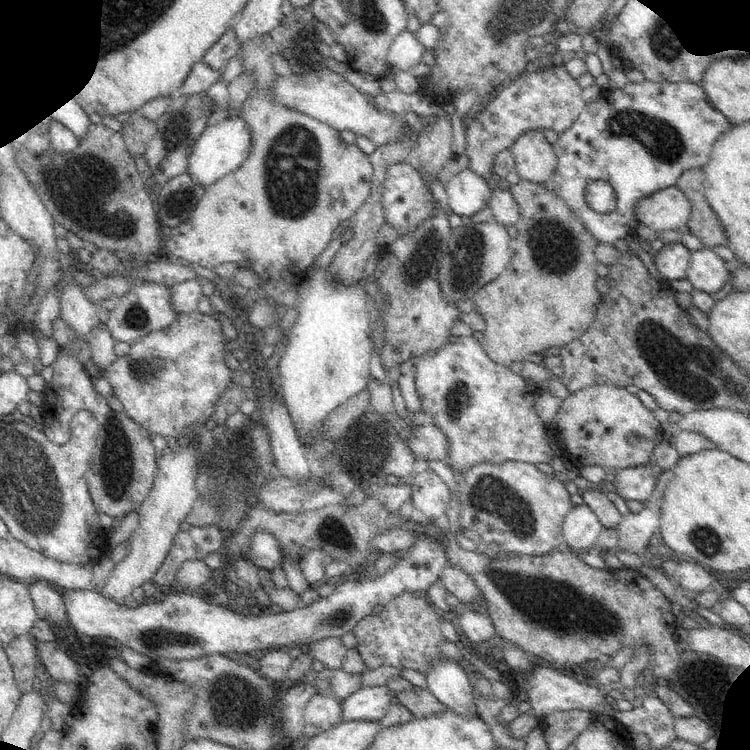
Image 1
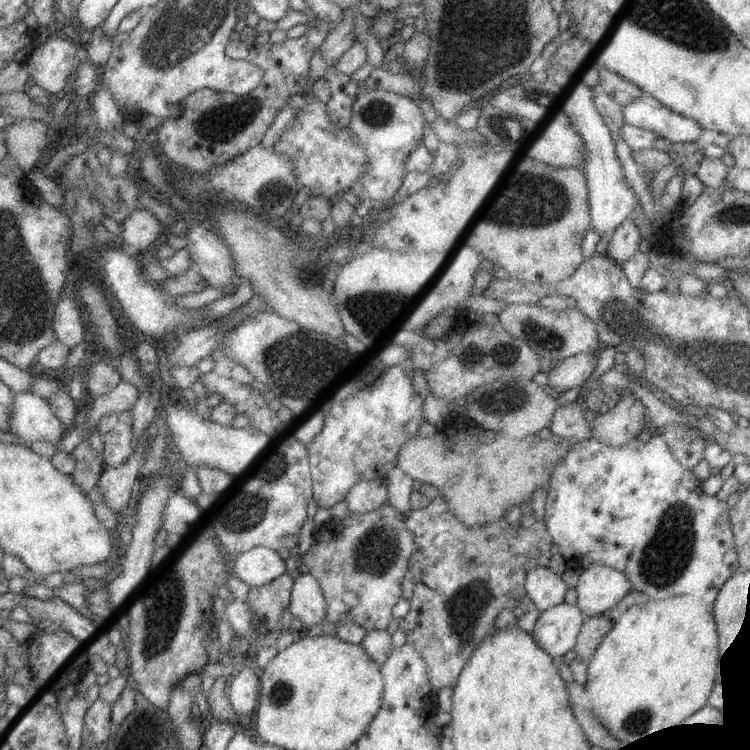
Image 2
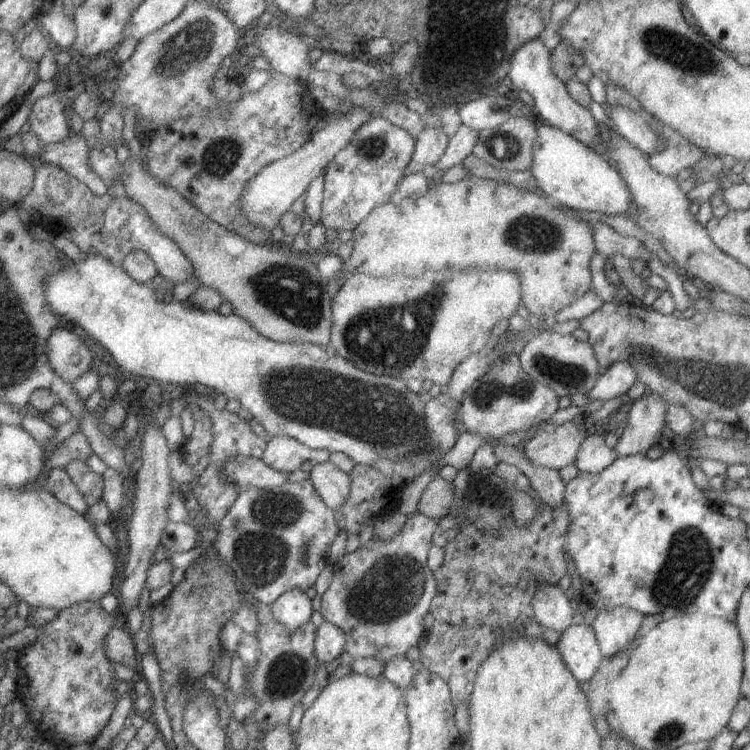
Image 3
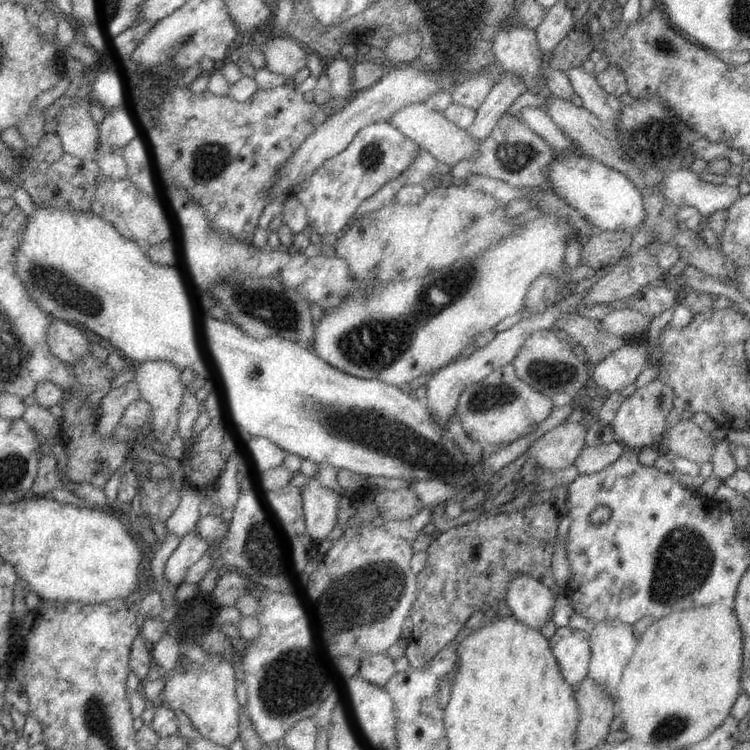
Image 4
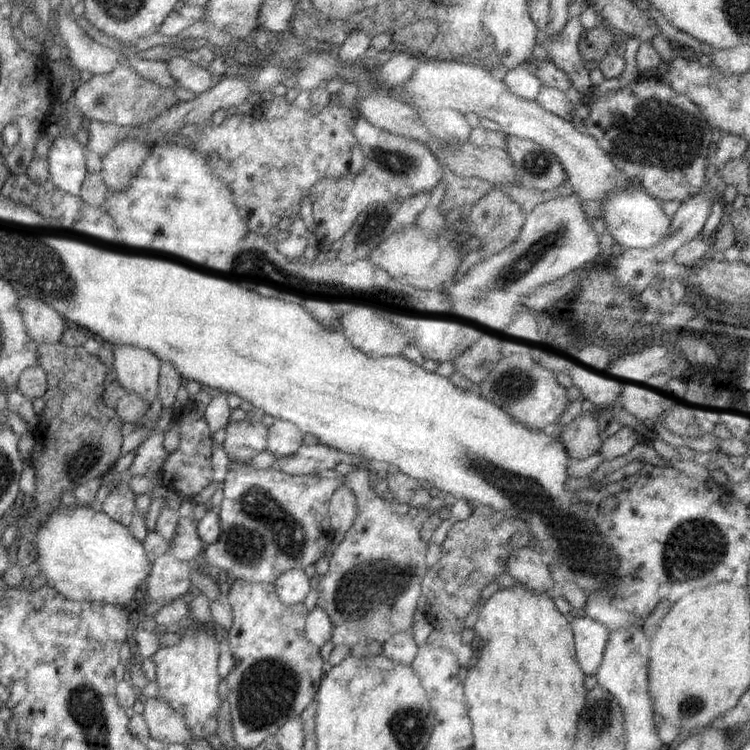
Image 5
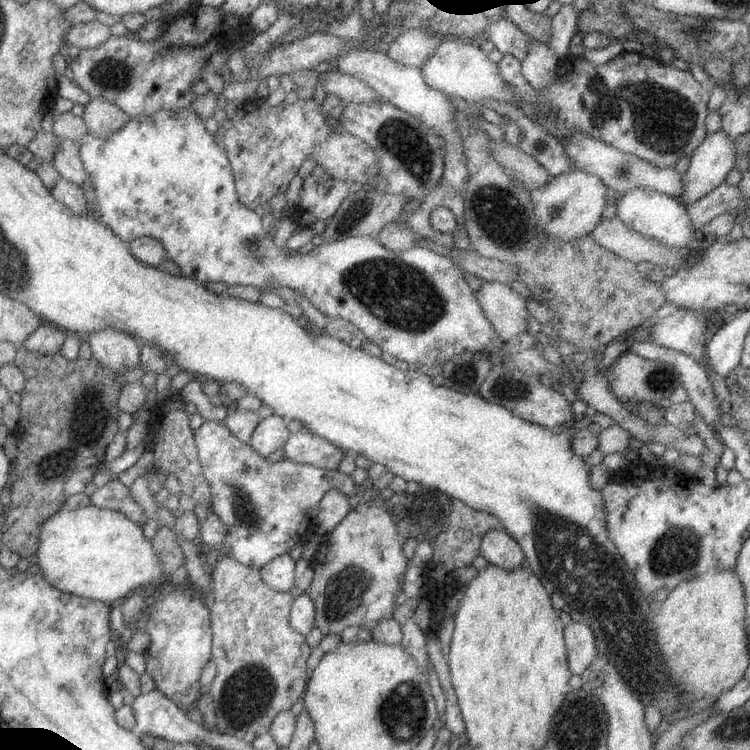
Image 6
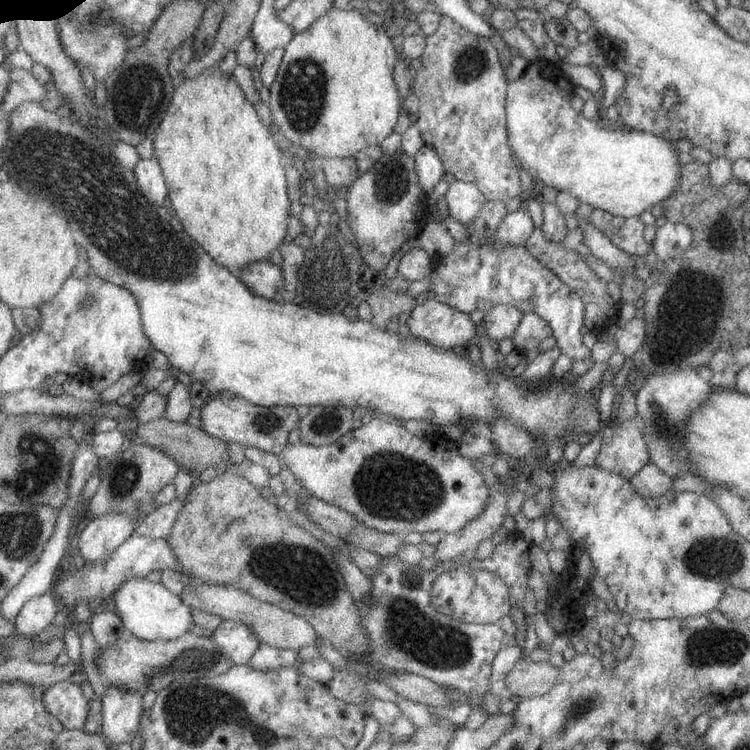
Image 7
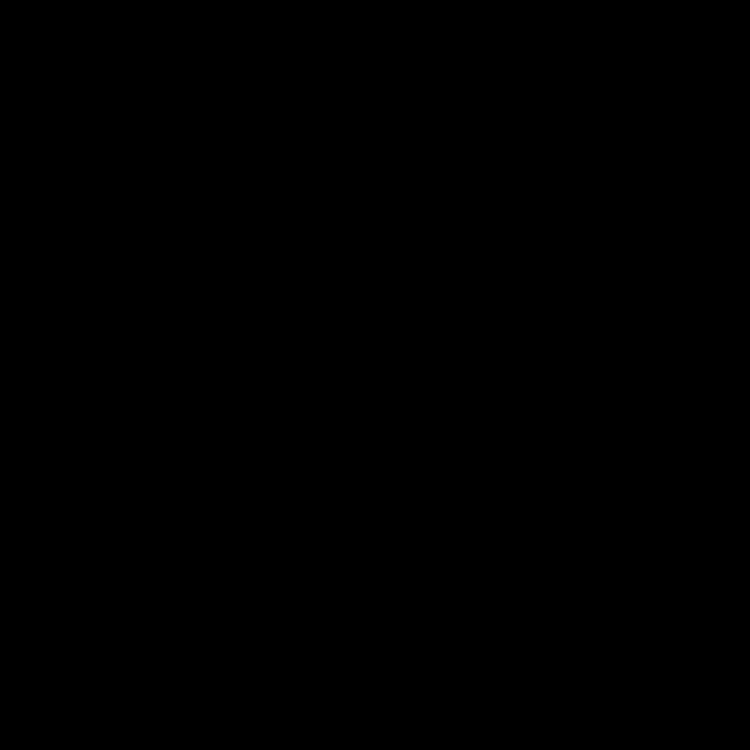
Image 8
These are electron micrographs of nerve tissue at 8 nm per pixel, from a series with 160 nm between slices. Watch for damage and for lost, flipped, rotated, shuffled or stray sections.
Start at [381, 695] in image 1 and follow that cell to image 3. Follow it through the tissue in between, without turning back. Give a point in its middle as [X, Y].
[15, 460]

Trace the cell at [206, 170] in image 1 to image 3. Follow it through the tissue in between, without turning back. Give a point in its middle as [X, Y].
[571, 175]

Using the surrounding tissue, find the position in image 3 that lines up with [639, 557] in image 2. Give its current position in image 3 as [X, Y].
[655, 580]

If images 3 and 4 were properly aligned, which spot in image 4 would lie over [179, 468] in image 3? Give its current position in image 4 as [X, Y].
[197, 462]

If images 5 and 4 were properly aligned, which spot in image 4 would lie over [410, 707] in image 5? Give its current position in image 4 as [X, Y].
[388, 720]

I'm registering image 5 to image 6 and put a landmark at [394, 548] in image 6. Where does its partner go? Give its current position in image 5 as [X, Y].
[407, 552]

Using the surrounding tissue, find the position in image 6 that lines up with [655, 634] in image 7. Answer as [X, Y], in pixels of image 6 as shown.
[186, 98]

